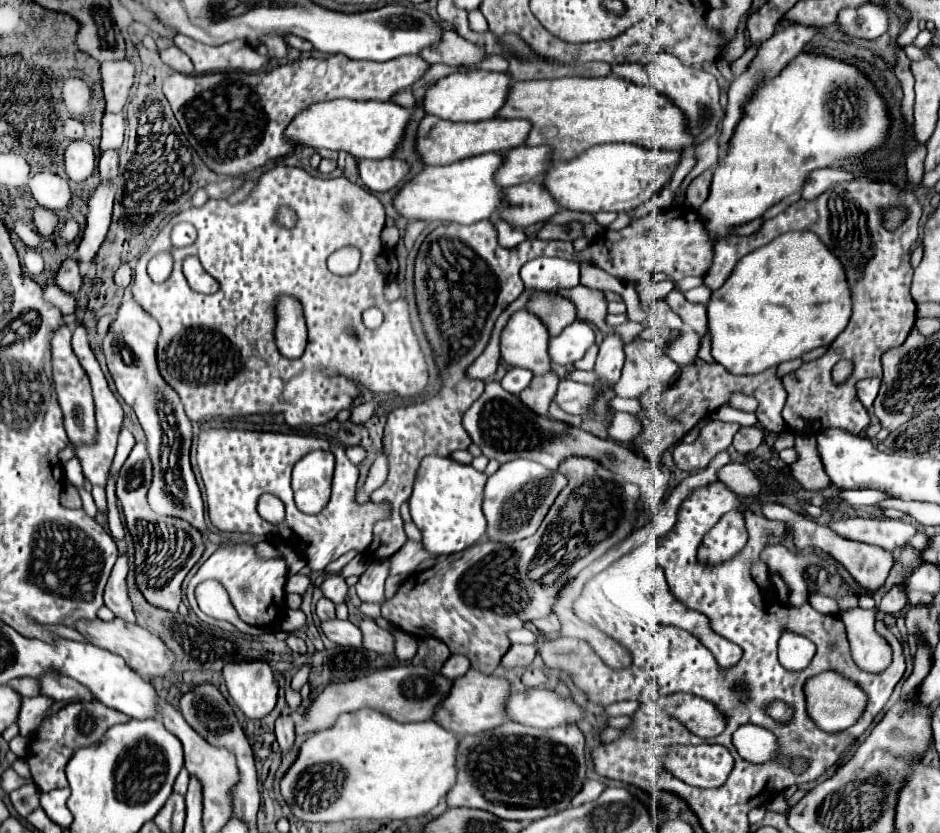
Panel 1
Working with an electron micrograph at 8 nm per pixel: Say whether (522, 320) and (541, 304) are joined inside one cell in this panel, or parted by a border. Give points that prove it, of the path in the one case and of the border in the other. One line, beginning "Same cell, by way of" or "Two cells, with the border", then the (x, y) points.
Two cells, with the border (527, 308), (529, 311), (535, 313), (537, 317), (542, 318), (542, 320), (547, 324), (550, 336)

